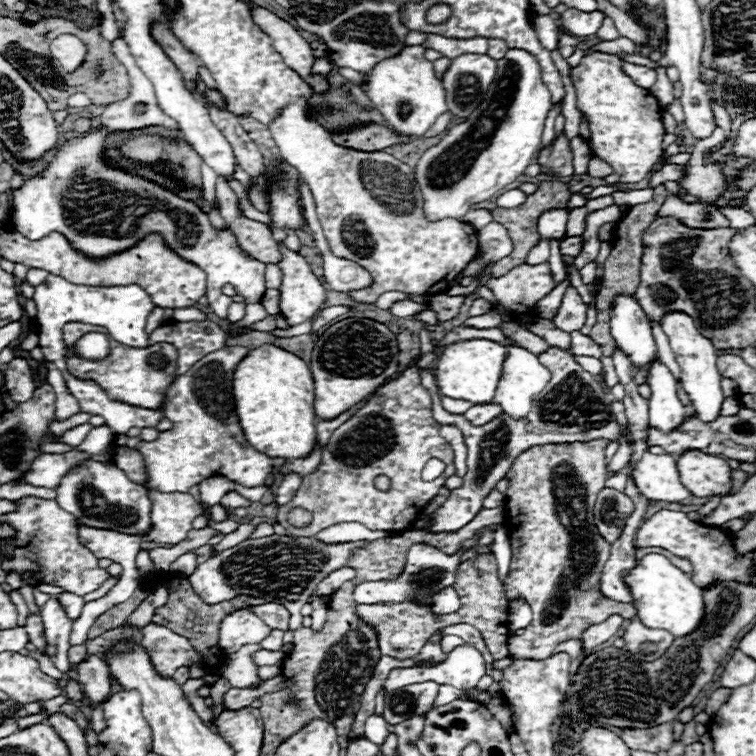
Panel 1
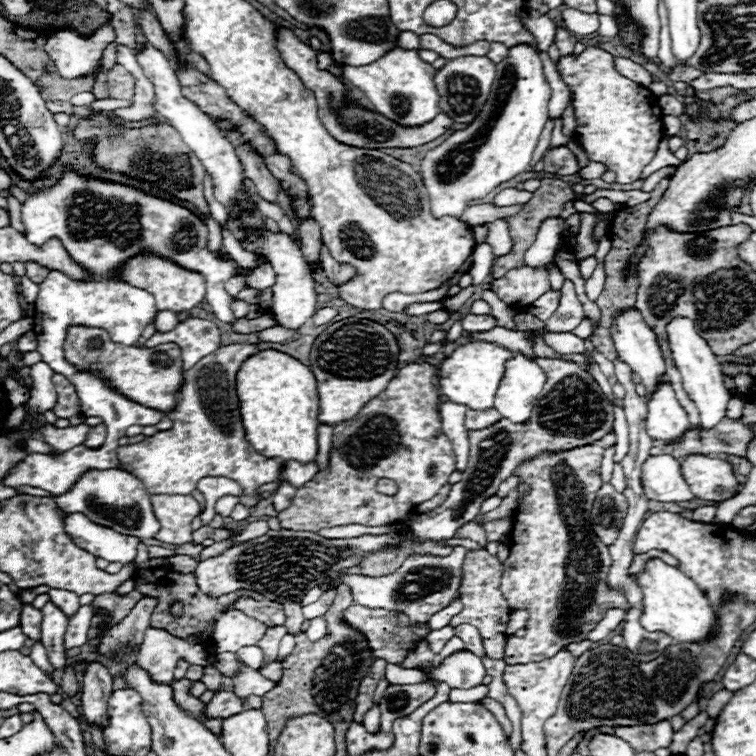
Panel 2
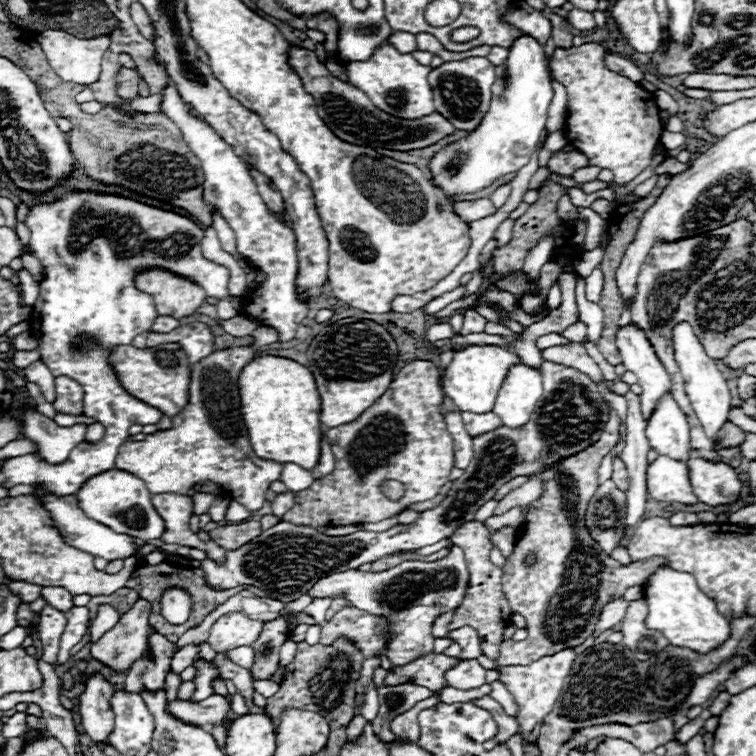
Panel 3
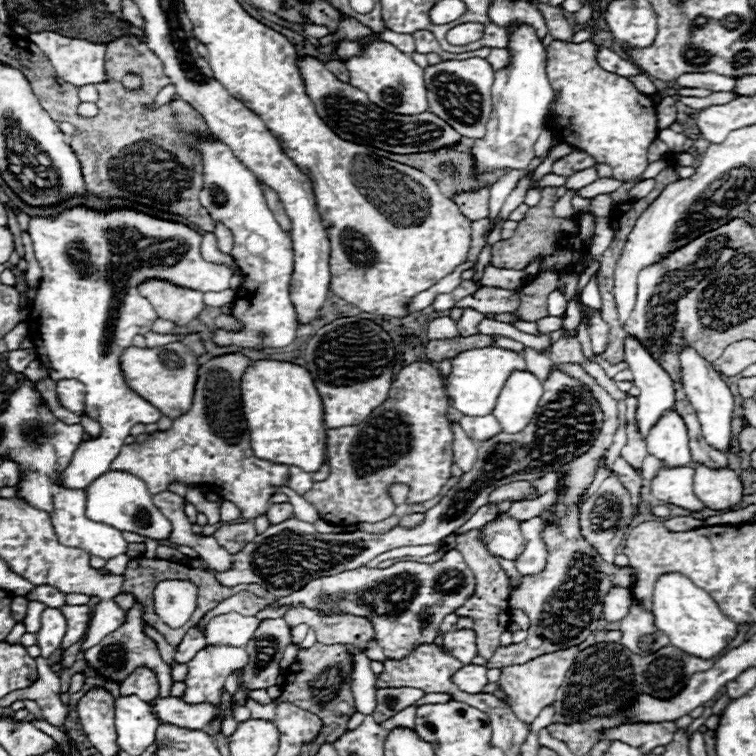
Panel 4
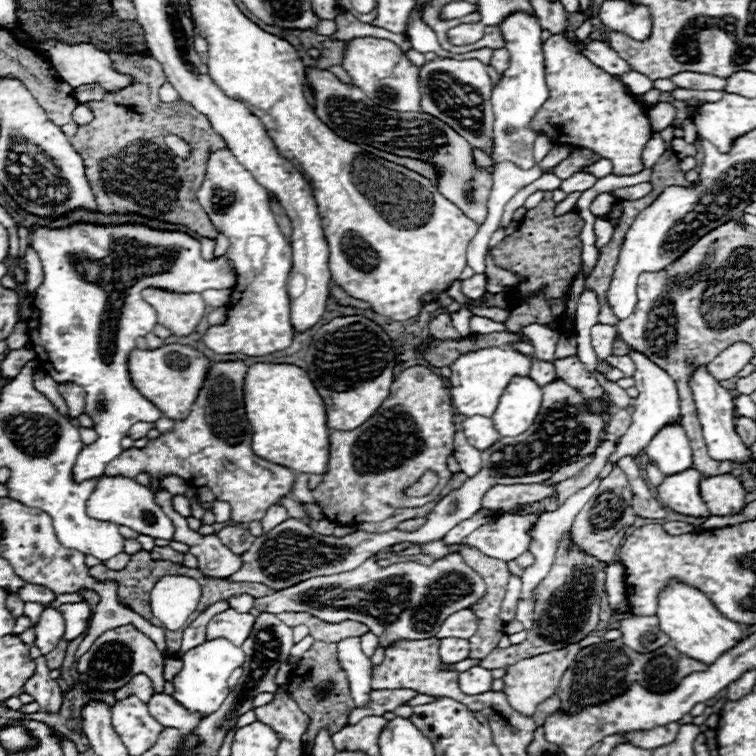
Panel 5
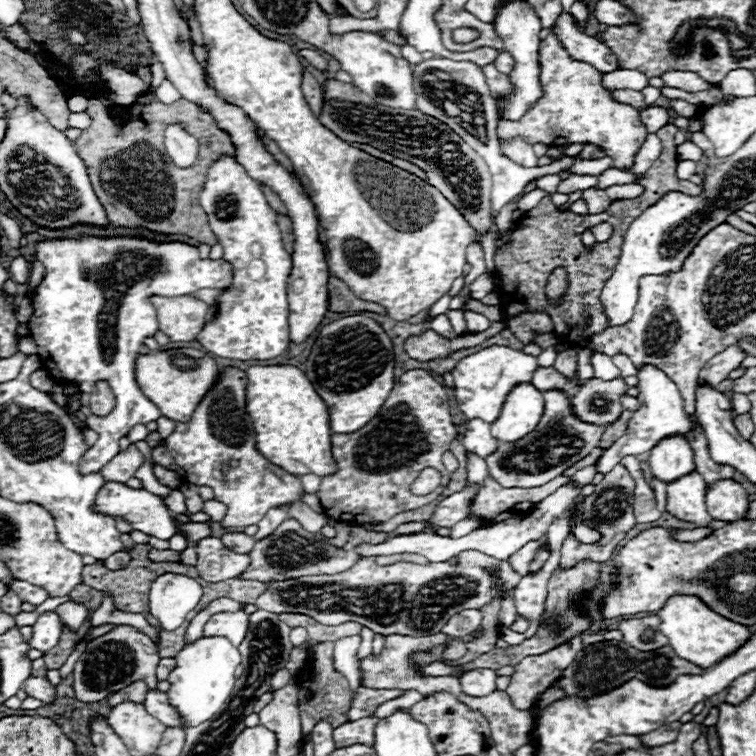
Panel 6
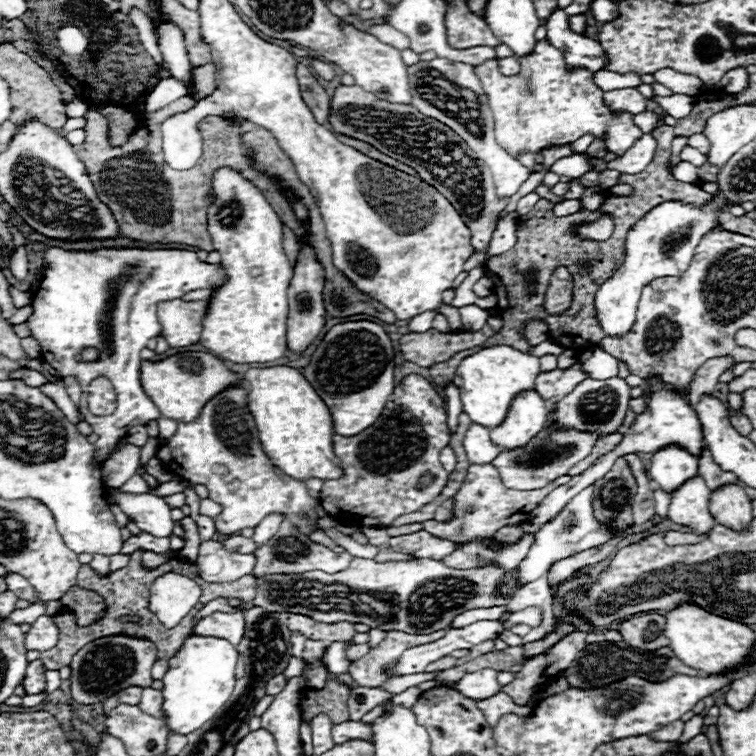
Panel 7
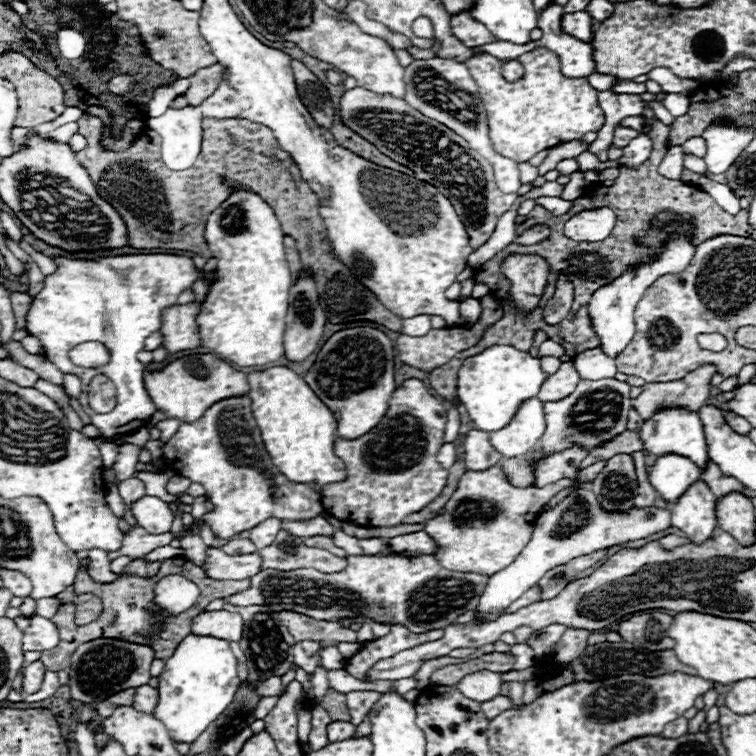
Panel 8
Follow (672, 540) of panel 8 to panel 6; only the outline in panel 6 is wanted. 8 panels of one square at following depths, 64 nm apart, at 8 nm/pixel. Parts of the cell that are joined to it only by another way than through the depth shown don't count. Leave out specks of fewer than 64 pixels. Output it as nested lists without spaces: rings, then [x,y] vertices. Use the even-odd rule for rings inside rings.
[[[700,527],[693,530],[683,530],[678,534],[671,535],[671,537],[681,542],[697,542],[702,538],[708,537],[712,532],[713,530],[709,527]]]

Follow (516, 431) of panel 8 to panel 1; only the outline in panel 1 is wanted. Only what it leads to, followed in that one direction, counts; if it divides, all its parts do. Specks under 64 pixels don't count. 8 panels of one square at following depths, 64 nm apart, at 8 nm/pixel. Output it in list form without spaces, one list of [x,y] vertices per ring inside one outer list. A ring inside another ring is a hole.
[[[508,344],[506,350],[508,354],[502,362],[502,376],[498,380],[494,402],[502,404],[506,414],[522,418],[530,412],[534,398],[548,384],[550,372],[526,348]]]

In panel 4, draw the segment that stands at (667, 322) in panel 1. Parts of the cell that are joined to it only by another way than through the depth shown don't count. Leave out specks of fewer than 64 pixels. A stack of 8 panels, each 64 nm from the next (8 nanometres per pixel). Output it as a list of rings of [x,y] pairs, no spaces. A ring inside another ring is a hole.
[[[682,346],[680,350],[680,366],[682,366],[682,382],[686,398],[690,400],[692,408],[696,410],[698,422],[702,426],[702,434],[706,442],[710,442],[718,450],[728,450],[728,444],[732,440],[732,410],[734,410],[734,396],[726,382],[722,380],[720,372],[714,370],[714,366],[704,360],[692,346]]]

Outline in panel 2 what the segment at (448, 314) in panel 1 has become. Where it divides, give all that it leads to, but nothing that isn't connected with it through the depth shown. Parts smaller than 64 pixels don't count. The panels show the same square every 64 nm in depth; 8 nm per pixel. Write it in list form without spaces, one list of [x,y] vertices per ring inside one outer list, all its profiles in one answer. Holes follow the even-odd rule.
[[[474,286],[462,288],[462,292],[458,292],[456,296],[450,296],[450,298],[446,298],[446,300],[444,300],[444,306],[442,306],[442,308],[444,308],[444,310],[448,310],[450,314],[458,312],[458,310],[462,308],[462,304],[464,304],[464,302],[466,302],[466,300],[468,300],[468,298],[470,298],[472,294],[474,294],[474,290],[476,290]]]

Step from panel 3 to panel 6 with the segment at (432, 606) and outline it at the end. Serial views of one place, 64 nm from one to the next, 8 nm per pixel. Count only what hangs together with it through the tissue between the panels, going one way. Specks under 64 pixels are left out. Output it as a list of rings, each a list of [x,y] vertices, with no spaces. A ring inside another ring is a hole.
[[[462,552],[458,564],[446,560],[430,564],[396,562],[390,566],[378,566],[374,556],[370,556],[340,574],[304,576],[298,580],[268,584],[266,592],[254,604],[256,608],[274,614],[306,614],[320,624],[330,626],[358,622],[382,636],[428,636],[438,634],[450,616],[468,608],[480,608],[494,598],[494,584],[484,572],[484,566],[492,564],[494,560],[480,552]]]

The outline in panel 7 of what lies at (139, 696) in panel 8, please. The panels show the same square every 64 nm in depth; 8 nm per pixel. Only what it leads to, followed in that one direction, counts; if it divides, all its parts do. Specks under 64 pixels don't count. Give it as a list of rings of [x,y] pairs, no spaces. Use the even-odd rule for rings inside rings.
[[[144,688],[144,690],[142,690],[142,700],[140,700],[138,706],[140,706],[146,714],[164,720],[162,704],[164,704],[164,696],[162,696],[160,690],[154,690],[154,688]]]

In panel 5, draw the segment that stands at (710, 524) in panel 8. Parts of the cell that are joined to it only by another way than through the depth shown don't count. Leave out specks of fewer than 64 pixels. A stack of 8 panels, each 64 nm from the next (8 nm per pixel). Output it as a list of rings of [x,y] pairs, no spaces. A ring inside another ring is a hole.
[[[688,468],[686,472],[678,472],[674,476],[664,476],[662,484],[656,488],[656,498],[686,516],[710,516],[706,504],[698,494],[698,478],[700,472]]]

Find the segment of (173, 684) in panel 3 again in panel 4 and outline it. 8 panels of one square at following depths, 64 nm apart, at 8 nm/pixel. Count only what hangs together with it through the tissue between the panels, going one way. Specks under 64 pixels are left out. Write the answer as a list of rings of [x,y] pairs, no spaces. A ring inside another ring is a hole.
[[[134,604],[134,608],[130,608],[126,612],[126,620],[120,628],[116,628],[114,632],[110,632],[106,638],[102,638],[100,644],[92,646],[86,650],[86,662],[90,666],[94,666],[100,674],[104,674],[106,678],[114,680],[114,682],[122,682],[138,664],[148,664],[148,668],[154,668],[154,672],[158,672],[158,684],[160,684],[160,696],[170,696],[170,688],[174,684],[172,680],[172,670],[170,666],[160,658],[160,652],[156,650],[156,644],[152,638],[148,638],[144,634],[144,620],[142,620],[144,608],[142,604]]]

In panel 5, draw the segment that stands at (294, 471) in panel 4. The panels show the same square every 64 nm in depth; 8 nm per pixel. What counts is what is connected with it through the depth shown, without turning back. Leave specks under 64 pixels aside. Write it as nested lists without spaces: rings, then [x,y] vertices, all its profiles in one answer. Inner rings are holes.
[[[296,474],[296,482],[294,482],[294,488],[292,488],[292,498],[314,504],[312,492],[310,492],[310,488],[308,488],[308,476],[310,476],[310,474]]]

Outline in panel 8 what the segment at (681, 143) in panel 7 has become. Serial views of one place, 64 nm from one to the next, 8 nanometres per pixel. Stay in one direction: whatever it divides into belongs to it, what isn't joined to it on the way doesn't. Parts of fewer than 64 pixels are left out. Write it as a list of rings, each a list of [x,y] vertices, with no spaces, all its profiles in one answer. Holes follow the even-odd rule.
[[[670,146],[670,150],[666,152],[662,164],[660,164],[660,174],[680,180],[680,172],[684,168],[684,152],[682,146]]]

